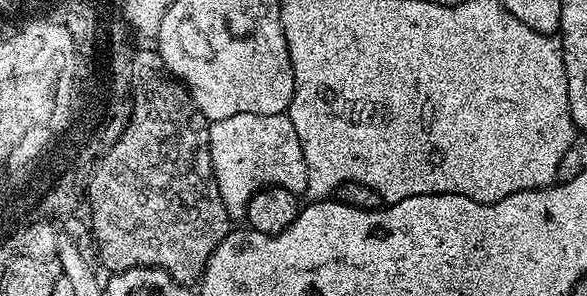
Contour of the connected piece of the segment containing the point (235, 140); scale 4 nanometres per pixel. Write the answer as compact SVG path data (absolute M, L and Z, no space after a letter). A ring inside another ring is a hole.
M237 113L237 117L225 117L225 137L229 147L229 177L215 175L221 201L231 216L244 214L251 198L266 187L289 189L302 196L307 189L305 153L301 153L301 141L297 141L297 129L285 113L262 115L261 113Z

